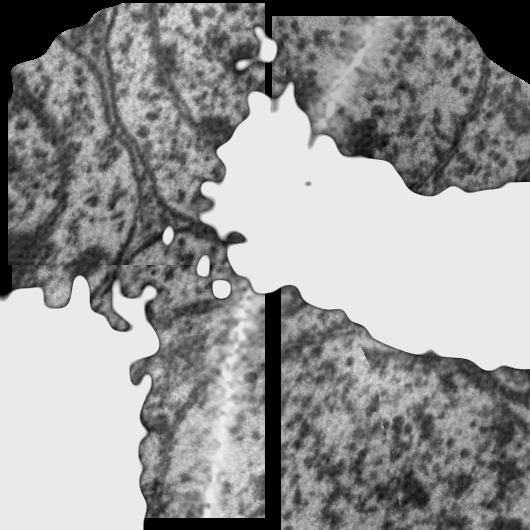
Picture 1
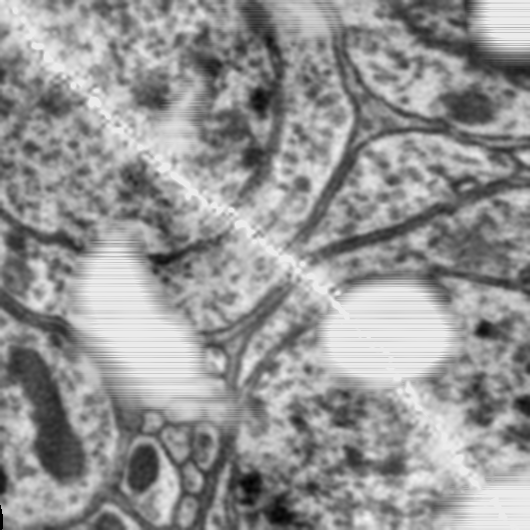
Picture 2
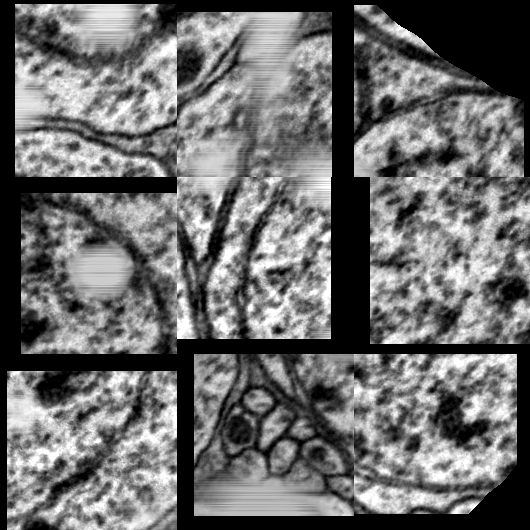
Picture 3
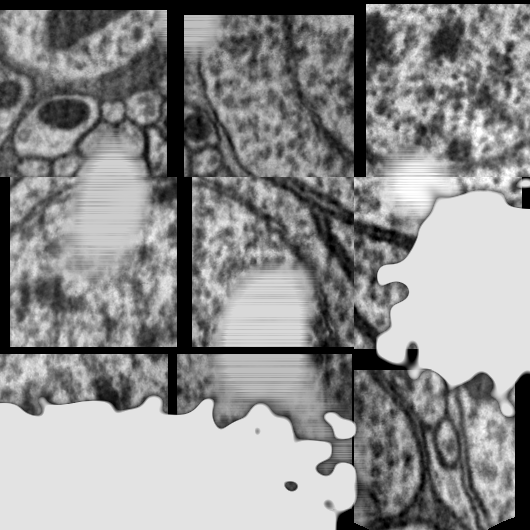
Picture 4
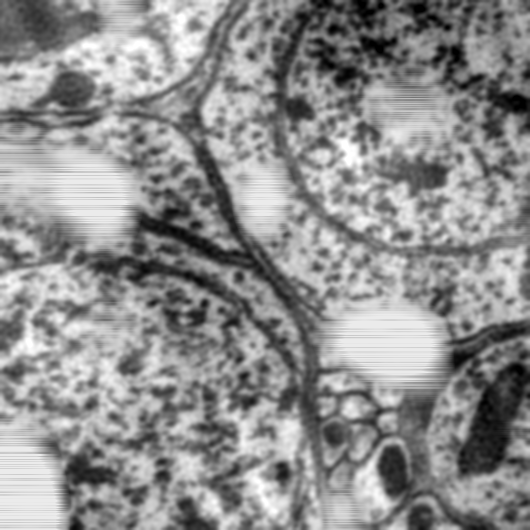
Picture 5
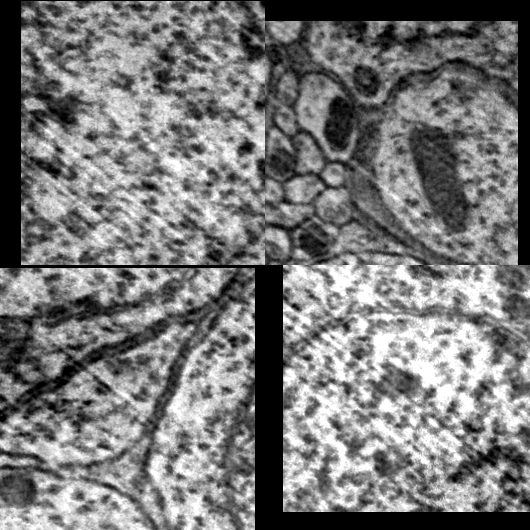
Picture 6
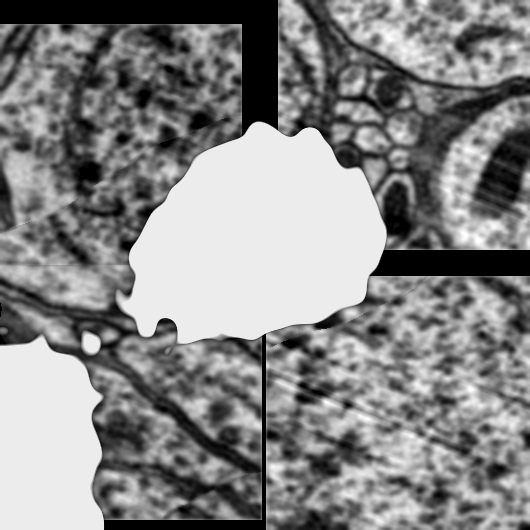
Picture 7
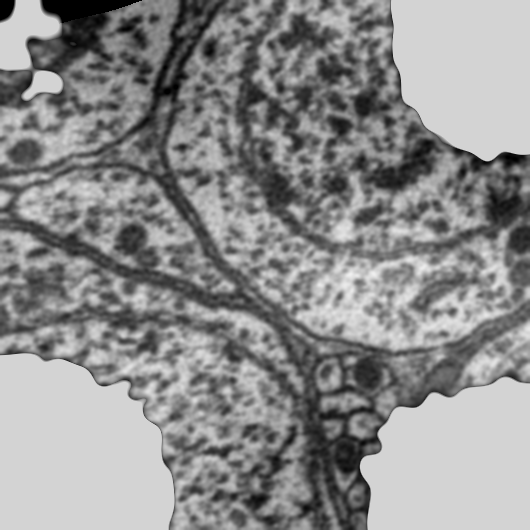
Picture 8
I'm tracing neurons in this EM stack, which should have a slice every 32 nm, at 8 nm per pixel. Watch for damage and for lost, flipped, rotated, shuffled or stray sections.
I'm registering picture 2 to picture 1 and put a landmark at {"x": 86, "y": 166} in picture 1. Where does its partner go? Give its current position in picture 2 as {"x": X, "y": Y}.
{"x": 385, "y": 33}

